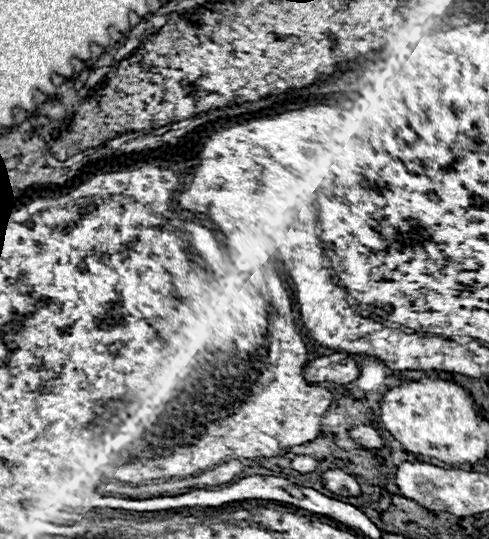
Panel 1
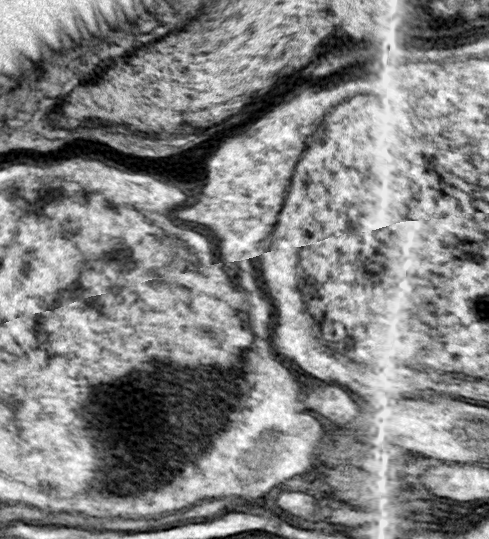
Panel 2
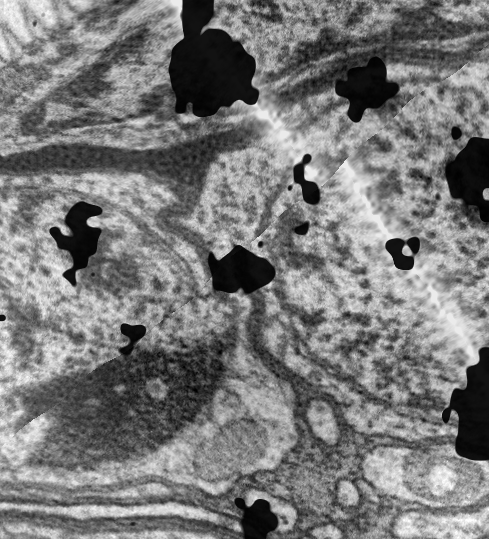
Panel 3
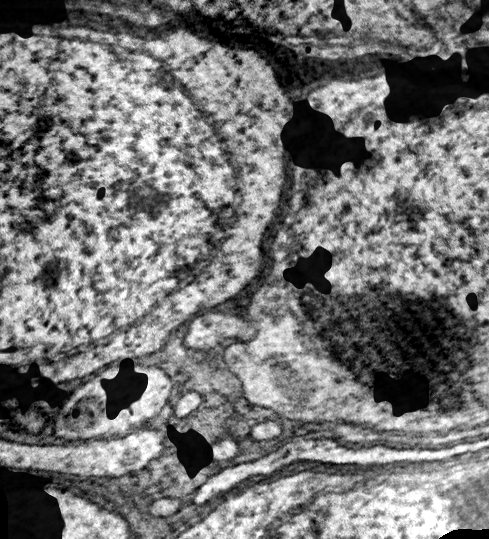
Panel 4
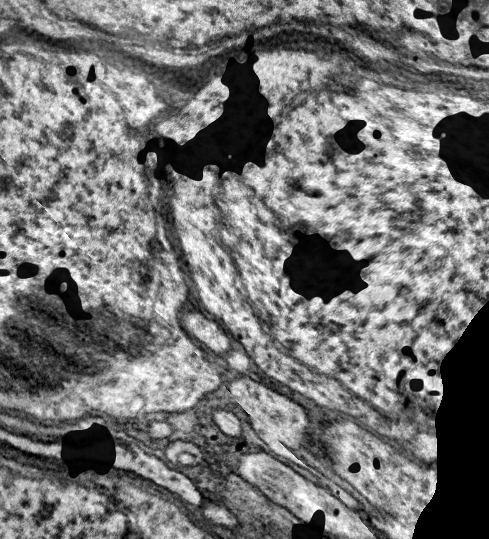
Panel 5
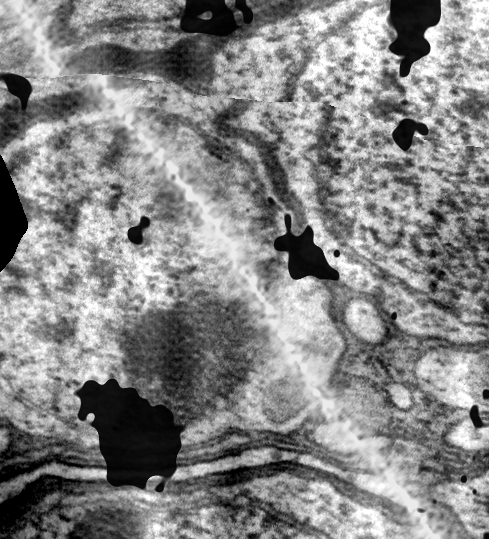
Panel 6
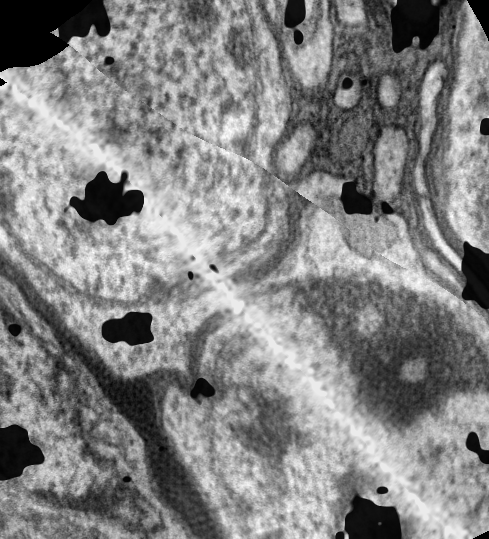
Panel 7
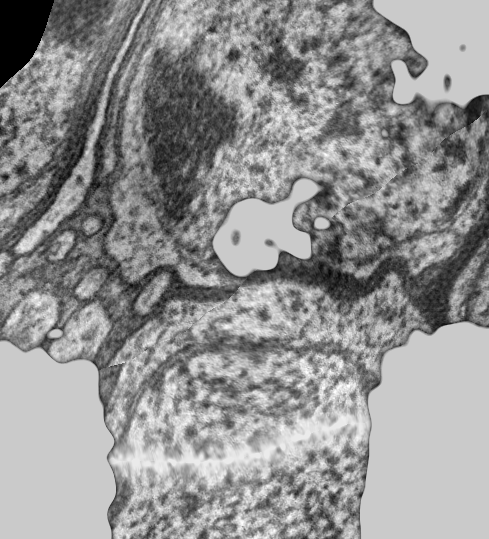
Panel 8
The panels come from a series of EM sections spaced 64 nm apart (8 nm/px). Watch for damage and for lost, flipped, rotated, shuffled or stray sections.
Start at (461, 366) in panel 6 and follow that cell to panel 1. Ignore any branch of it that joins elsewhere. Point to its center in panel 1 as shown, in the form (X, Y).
(433, 418)

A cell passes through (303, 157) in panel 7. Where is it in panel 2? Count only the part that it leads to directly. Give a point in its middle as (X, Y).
(333, 403)

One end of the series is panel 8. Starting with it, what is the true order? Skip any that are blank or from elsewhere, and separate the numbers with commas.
8, 5, 1, 4, 2, 6, 3, 7

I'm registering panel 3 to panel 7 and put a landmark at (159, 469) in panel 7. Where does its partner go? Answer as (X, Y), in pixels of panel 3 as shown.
(93, 151)

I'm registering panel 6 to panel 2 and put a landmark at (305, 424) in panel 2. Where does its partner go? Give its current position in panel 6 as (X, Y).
(327, 336)

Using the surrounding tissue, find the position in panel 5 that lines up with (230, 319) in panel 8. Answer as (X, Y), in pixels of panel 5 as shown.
(225, 281)

